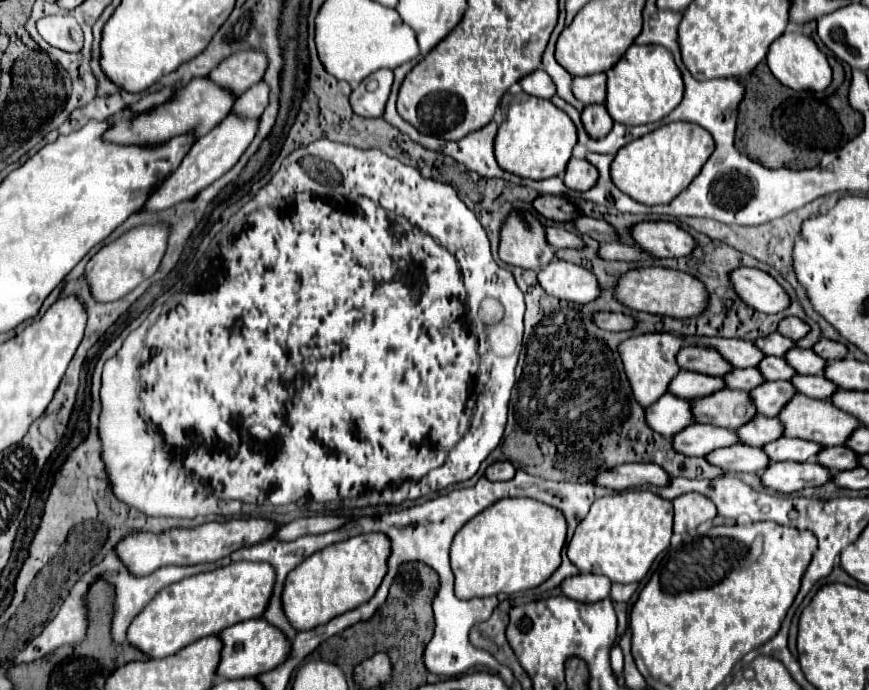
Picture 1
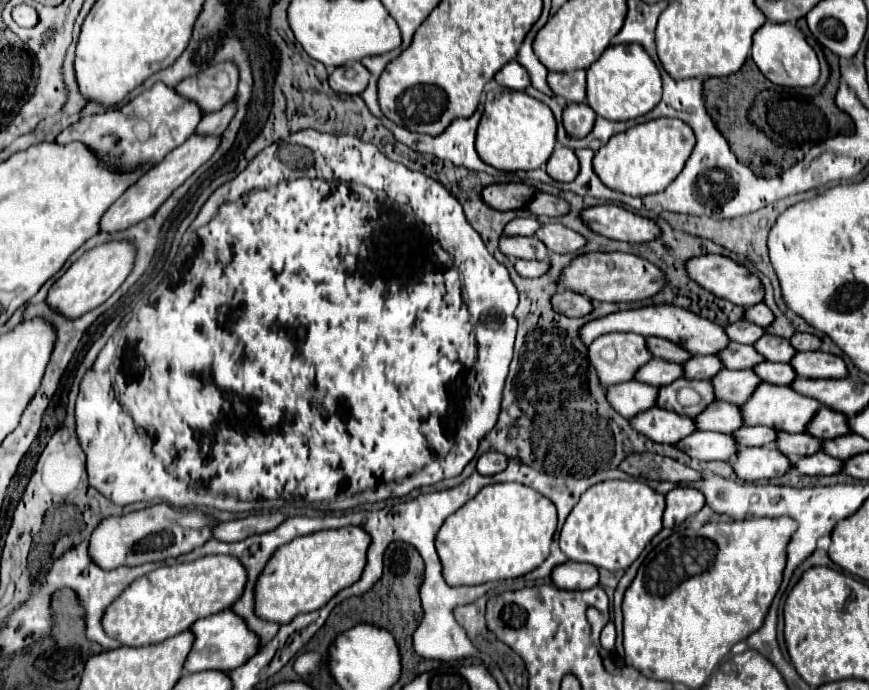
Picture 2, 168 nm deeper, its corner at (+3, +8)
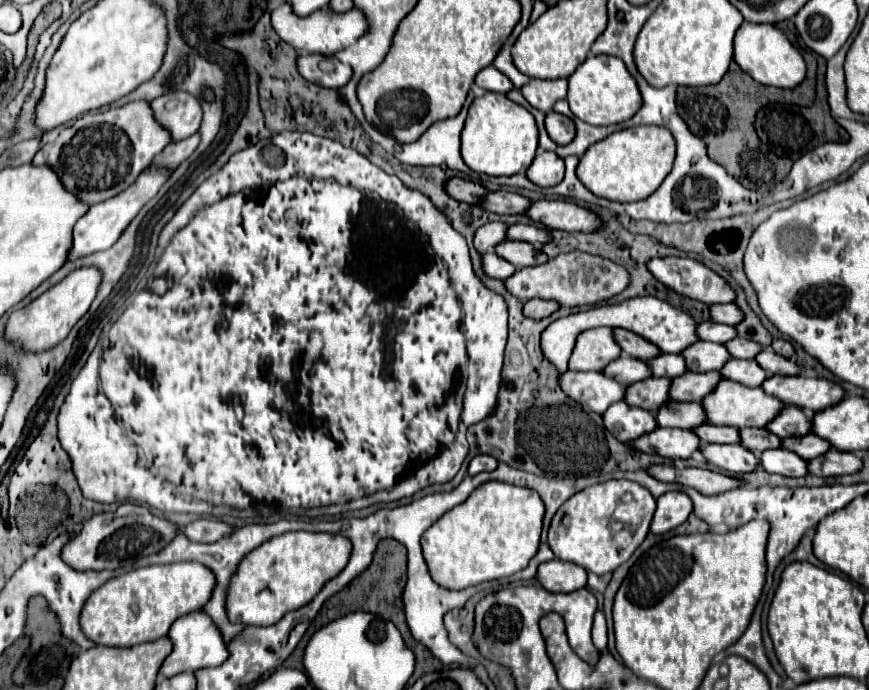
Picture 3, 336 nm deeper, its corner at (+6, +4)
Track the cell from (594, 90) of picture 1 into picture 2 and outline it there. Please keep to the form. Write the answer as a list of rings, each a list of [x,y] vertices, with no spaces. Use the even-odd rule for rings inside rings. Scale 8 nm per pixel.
[[[571,71],[571,73],[549,73],[547,85],[559,101],[567,103],[583,103],[585,99],[585,71]]]

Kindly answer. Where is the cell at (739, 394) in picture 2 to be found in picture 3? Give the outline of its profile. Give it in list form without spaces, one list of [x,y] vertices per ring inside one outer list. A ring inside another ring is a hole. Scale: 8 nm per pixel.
[[[708,371],[708,373],[684,373],[684,377],[674,379],[672,383],[672,399],[676,401],[702,401],[706,395],[710,395],[718,383],[722,381],[720,371]]]

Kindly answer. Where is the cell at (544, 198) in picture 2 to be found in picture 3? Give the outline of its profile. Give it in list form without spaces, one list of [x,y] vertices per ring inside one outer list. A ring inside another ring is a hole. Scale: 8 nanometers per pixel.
[[[510,191],[488,193],[482,201],[484,209],[492,213],[500,213],[500,215],[524,215],[530,209],[530,205],[532,205],[530,199],[518,193],[510,193]]]

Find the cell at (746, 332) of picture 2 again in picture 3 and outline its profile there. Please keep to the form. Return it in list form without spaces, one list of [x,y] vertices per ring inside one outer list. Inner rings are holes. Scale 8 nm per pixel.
[[[714,321],[700,323],[698,333],[704,341],[712,341],[712,343],[728,343],[738,337],[738,331],[732,325],[722,325],[722,323],[714,323]]]

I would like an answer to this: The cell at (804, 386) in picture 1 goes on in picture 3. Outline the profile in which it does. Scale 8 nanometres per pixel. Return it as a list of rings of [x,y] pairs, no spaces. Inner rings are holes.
[[[732,359],[732,361],[728,361],[728,365],[724,365],[722,373],[726,379],[738,381],[738,383],[748,385],[748,387],[760,387],[768,379],[766,371],[756,361]]]

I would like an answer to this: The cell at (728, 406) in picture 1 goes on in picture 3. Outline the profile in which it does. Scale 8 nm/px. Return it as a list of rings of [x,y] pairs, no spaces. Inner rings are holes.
[[[650,377],[648,381],[636,383],[628,387],[628,397],[624,399],[632,407],[640,407],[646,411],[658,411],[666,403],[670,403],[670,385],[668,379],[656,379]]]

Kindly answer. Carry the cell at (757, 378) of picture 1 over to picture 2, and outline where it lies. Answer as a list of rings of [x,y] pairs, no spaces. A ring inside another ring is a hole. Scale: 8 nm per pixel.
[[[691,357],[683,363],[683,377],[687,379],[711,379],[723,369],[717,357]]]

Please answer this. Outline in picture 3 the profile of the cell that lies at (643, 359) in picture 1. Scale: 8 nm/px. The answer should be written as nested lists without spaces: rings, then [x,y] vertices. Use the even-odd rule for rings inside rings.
[[[588,329],[588,333],[580,333],[568,367],[572,371],[602,373],[604,367],[608,367],[620,355],[622,349],[614,339],[612,329]]]

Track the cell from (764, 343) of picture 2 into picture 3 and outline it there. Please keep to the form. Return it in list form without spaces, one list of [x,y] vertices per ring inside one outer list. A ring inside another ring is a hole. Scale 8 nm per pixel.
[[[736,337],[736,341],[728,341],[726,347],[736,359],[754,359],[762,351],[760,343],[750,339],[740,339],[740,337]]]

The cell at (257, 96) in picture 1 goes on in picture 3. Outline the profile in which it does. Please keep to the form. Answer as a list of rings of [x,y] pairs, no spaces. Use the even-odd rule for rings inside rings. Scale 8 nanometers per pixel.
[[[194,133],[192,137],[186,137],[182,141],[172,143],[160,157],[156,157],[156,161],[152,165],[162,165],[162,167],[176,169],[176,165],[186,161],[196,151],[198,145],[200,145],[200,133]]]

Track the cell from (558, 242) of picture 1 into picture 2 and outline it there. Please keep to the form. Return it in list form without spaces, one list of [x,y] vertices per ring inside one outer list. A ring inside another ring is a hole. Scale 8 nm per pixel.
[[[513,219],[505,225],[503,235],[533,235],[537,227],[537,219]]]

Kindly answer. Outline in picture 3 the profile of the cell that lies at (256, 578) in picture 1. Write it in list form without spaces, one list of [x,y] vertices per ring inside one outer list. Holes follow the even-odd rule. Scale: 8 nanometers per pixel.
[[[196,561],[134,569],[114,577],[114,581],[108,581],[104,587],[96,589],[92,597],[88,597],[80,615],[80,625],[86,637],[96,645],[132,647],[156,641],[168,635],[172,623],[178,617],[202,611],[210,601],[214,587],[216,575],[206,565]]]

